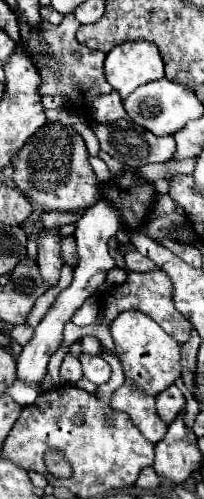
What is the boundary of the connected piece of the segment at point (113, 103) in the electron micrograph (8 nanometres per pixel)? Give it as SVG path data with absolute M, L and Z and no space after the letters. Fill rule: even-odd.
M111 91L109 95L101 95L99 99L93 101L93 117L97 123L113 123L117 119L129 119L117 91Z

